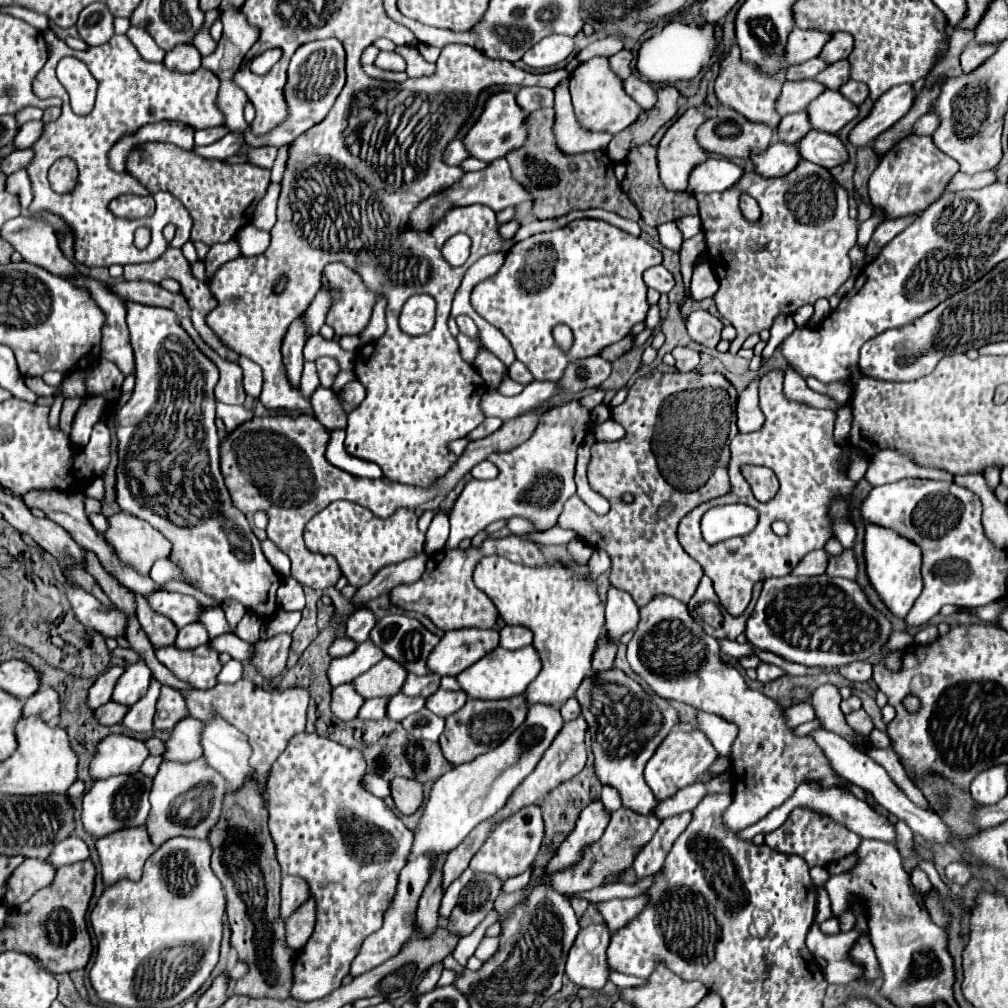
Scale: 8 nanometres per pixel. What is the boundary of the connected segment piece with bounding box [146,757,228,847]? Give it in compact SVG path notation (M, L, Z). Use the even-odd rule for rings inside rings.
M204 757L196 759L196 761L188 761L188 763L178 763L178 761L164 761L154 777L154 785L152 785L152 791L150 791L150 803L152 803L152 809L150 809L150 815L148 815L148 821L146 821L146 827L148 827L148 835L152 839L152 843L156 847L160 847L162 843L166 843L168 839L172 837L194 837L194 839L208 839L208 833L210 829L218 823L218 817L220 817L220 811L222 811L222 801L224 801L224 795L228 791L228 785L226 785L226 779L210 769L210 765L206 765ZM194 787L210 787L214 791L214 805L212 805L212 821L176 821L172 817L172 803L176 801L176 797L182 795L182 793L188 793L190 789Z

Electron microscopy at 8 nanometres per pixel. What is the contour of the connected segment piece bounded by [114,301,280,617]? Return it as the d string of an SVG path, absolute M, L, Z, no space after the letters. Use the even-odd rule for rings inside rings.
M126 301L126 323L136 357L136 387L132 399L118 407L114 415L118 421L118 447L120 453L148 453L148 447L154 447L154 497L140 497L146 501L132 497L132 469L118 467L118 503L126 513L148 521L172 541L174 549L170 559L182 567L184 575L194 581L196 589L216 597L218 601L238 599L248 611L254 611L260 617L270 617L276 609L280 575L264 557L260 539L252 533L248 517L240 509L234 509L220 473L220 439L214 425L214 387L220 377L218 367L196 347L170 309Z

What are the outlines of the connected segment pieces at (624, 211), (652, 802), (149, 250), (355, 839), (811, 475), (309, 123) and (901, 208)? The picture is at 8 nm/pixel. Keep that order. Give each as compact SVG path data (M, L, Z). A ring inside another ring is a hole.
M538 109L528 115L528 141L522 149L512 151L506 159L514 179L534 193L534 213L538 219L556 219L574 209L590 207L614 211L632 221L640 219L636 205L620 189L614 177L614 165L604 151L566 155L558 149L554 137L554 109Z
M618 669L584 679L576 691L576 699L582 705L582 717L586 719L592 735L592 753L596 759L594 763L598 779L604 785L612 785L620 791L624 807L640 815L652 815L658 801L644 781L644 767L658 745L678 723L678 711L666 699L662 699L660 713L654 701L650 701L650 695Z
M44 31L48 43L48 63L34 79L34 93L38 97L60 97L62 99L62 115L56 121L44 125L42 137L36 141L34 151L36 157L28 167L28 175L32 179L34 201L30 205L30 215L40 215L42 211L52 211L60 215L76 235L76 259L88 267L110 267L114 263L146 263L156 261L166 249L168 241L162 237L162 229L172 223L176 225L176 237L170 241L170 247L182 247L188 239L193 226L187 209L168 192L153 194L156 208L154 215L140 219L120 219L108 211L108 203L124 193L147 196L148 189L134 179L130 173L116 173L110 169L108 151L122 137L138 131L148 123L178 119L192 129L208 129L224 125L222 111L216 105L219 90L218 78L202 66L192 73L174 73L166 69L162 63L144 61L134 47L134 43L126 35L114 35L108 43L100 47L90 47L88 51L74 51L62 39L54 35L54 31ZM62 57L76 57L86 63L94 79L98 81L98 97L96 105L88 115L76 115L70 107L68 93L60 85L56 77L56 65ZM70 157L78 163L78 185L72 193L58 195L50 189L48 169L54 161ZM138 227L152 229L152 243L146 249L134 247L134 231Z
M298 733L290 739L290 745L280 753L280 757L276 759L276 763L272 765L270 773L268 773L268 779L266 779L266 795L268 795L268 811L270 811L270 821L268 821L268 827L270 827L270 833L272 833L272 839L274 839L274 845L276 845L276 859L280 863L280 869L284 875L300 875L308 881L310 885L310 893L312 897L316 897L316 903L318 903L318 919L316 919L316 929L310 937L310 941L306 943L306 947L298 953L296 957L296 963L294 963L294 985L292 985L292 997L298 999L298 1001L314 1001L314 999L322 999L326 995L330 995L334 989L338 989L342 985L342 980L348 973L350 973L350 963L354 961L354 957L358 955L360 951L360 945L362 941L378 931L382 927L382 921L384 921L384 913L386 909L390 907L390 899L394 899L394 893L396 893L396 885L398 885L398 873L402 871L402 867L406 865L408 861L408 855L410 855L410 849L412 849L412 839L414 839L414 833L410 829L404 827L404 823L388 809L388 805L370 795L370 791L364 789L362 785L362 777L366 775L366 761L362 757L362 751L360 749L354 749L354 747L344 747L328 737L322 737L322 735L316 735L316 733Z
M774 369L760 379L760 409L766 415L762 429L754 433L738 433L730 441L730 481L732 491L724 497L706 501L690 511L678 527L678 539L684 551L694 557L706 575L714 581L720 603L730 613L742 613L750 603L750 593L756 581L768 577L784 577L814 549L824 549L832 531L832 519L828 515L834 499L842 497L848 503L848 521L852 521L852 491L854 481L848 479L846 467L842 465L842 449L834 441L834 411L820 411L806 403L792 401L782 391L784 371ZM742 465L764 465L770 467L778 481L780 491L770 503L760 503L751 487L740 473ZM742 503L758 509L758 525L750 535L726 539L716 545L708 545L700 531L700 519L707 510L717 505ZM782 519L790 525L788 537L776 537L770 529L772 521Z
M338 39L312 41L312 43L302 45L292 55L290 69L288 69L288 83L284 87L286 103L288 103L288 109L290 109L288 119L284 121L284 125L278 125L278 129L274 129L274 133L264 135L264 137L252 137L250 129L246 129L244 139L248 141L250 147L258 147L258 145L282 147L282 145L294 143L294 139L298 139L298 135L302 135L310 127L318 125L328 115L328 111L334 105L336 97L340 95L344 83L346 83L346 53L344 53L344 47ZM328 51L332 55L332 63L326 59Z
M908 135L882 157L868 181L868 195L874 209L882 209L886 219L918 215L928 209L946 191L950 179L958 173L958 163L942 153L930 135Z

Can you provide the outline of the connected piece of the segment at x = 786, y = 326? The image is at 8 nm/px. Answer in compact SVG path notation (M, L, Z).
M778 315L778 317L774 319L774 325L772 325L772 329L770 329L770 339L768 339L768 343L766 343L764 351L762 351L762 359L764 359L762 365L768 363L768 359L772 357L774 349L782 343L780 339L786 337L786 333L790 333L790 331L794 331L794 329L796 329L796 325L794 325L792 315Z

